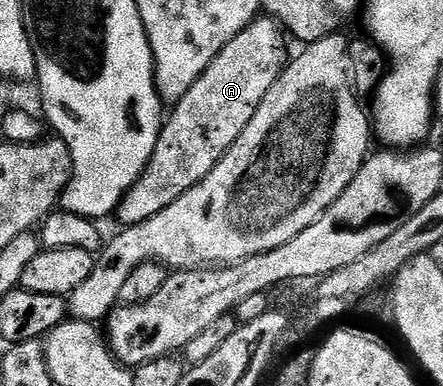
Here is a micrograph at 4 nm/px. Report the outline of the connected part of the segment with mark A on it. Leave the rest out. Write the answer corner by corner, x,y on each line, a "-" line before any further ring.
258,16
249,26
242,28
242,32
238,32
230,40
230,44
226,44
218,52
218,56
214,56
210,66
198,76
194,88
190,88
190,92
186,92
186,96
182,96
182,100
171,107
172,115
163,119
158,144
146,168
116,208
114,218
115,221
120,221
121,227
150,220
150,216
162,212
162,208
174,204
178,196
190,192
190,188
210,176
213,168
224,159
224,153
236,143
238,136
242,136
246,124
250,124
254,112
258,112
258,104
262,104
274,80
278,80
278,76
284,73
286,59
289,57
288,50
284,47
284,38
286,39
285,31
275,18

